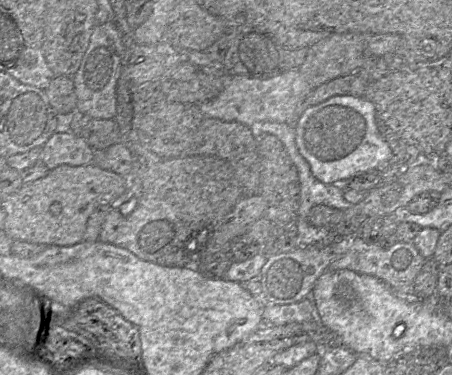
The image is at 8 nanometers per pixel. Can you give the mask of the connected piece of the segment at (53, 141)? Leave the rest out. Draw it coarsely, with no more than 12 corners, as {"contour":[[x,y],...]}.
{"contour":[[56,132],[41,162],[59,166],[94,162],[94,150],[75,133]]}

